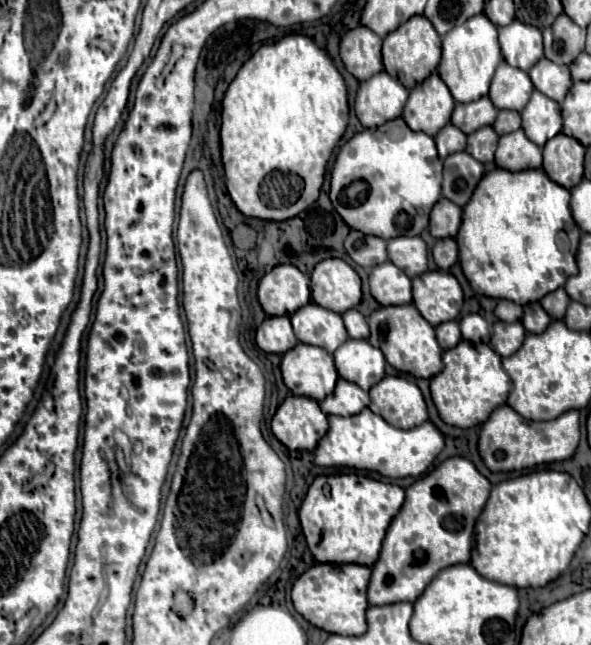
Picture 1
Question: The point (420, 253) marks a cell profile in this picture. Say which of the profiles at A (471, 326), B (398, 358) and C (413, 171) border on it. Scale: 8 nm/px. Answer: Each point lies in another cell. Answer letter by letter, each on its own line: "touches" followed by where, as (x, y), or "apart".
A: apart
B: apart
C: touches (403, 235)

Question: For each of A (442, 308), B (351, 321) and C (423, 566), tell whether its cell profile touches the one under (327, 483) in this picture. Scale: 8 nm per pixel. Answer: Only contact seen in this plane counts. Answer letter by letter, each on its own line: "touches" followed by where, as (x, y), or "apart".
A: apart
B: apart
C: touches (388, 527)

